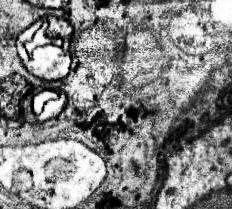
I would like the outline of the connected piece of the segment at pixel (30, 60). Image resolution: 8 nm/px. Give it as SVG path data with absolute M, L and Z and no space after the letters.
M65 38L61 48L35 48L31 54L19 52L25 68L41 80L61 80L69 74L69 38Z

